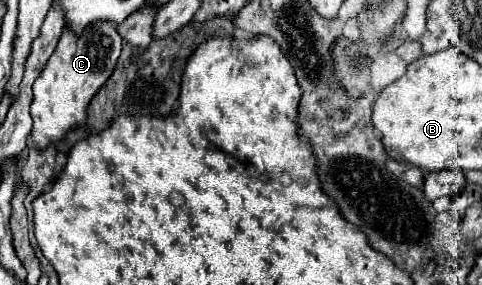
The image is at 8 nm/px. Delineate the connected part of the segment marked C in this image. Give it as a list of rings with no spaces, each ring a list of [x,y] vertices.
[[[95,23],[79,37],[71,35],[69,29],[63,31],[55,53],[49,57],[39,79],[33,83],[31,145],[35,149],[47,149],[51,143],[61,141],[71,129],[85,123],[87,105],[101,85],[111,77],[121,53],[121,45],[123,39],[117,35],[113,23]]]

